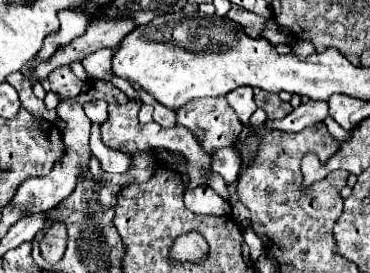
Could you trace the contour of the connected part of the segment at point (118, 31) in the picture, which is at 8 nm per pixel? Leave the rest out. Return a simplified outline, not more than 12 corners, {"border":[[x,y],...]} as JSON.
{"border":[[99,19],[87,35],[61,47],[47,63],[25,69],[43,81],[55,67],[81,61],[119,43],[137,27],[133,19]]}

